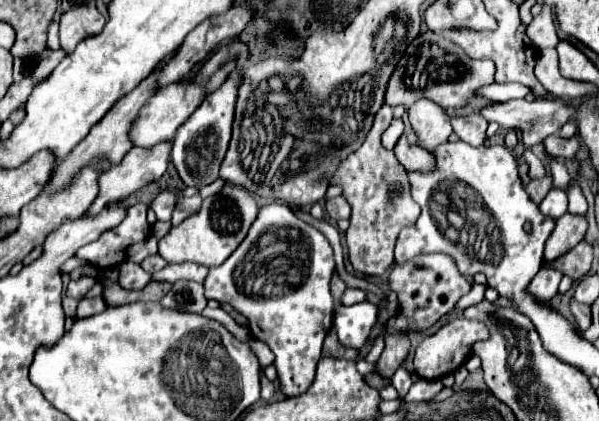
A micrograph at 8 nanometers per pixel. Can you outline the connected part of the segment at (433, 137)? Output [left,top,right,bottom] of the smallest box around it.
[407,98,453,152]

